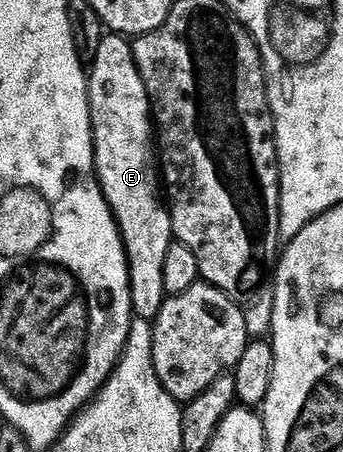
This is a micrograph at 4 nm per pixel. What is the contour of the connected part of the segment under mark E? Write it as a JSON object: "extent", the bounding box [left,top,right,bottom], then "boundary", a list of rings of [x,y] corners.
{"extent":[89,33,174,320],"boundary":[[[105,33],[105,38],[96,46],[96,55],[90,62],[89,98],[92,104],[92,135],[96,141],[96,169],[100,185],[107,196],[108,204],[120,225],[128,251],[129,273],[132,276],[132,304],[137,319],[155,320],[164,307],[164,277],[162,267],[166,265],[166,252],[174,241],[172,215],[168,213],[162,197],[162,174],[158,169],[158,154],[154,149],[154,115],[152,99],[138,72],[134,60],[132,42],[127,37]]]}

